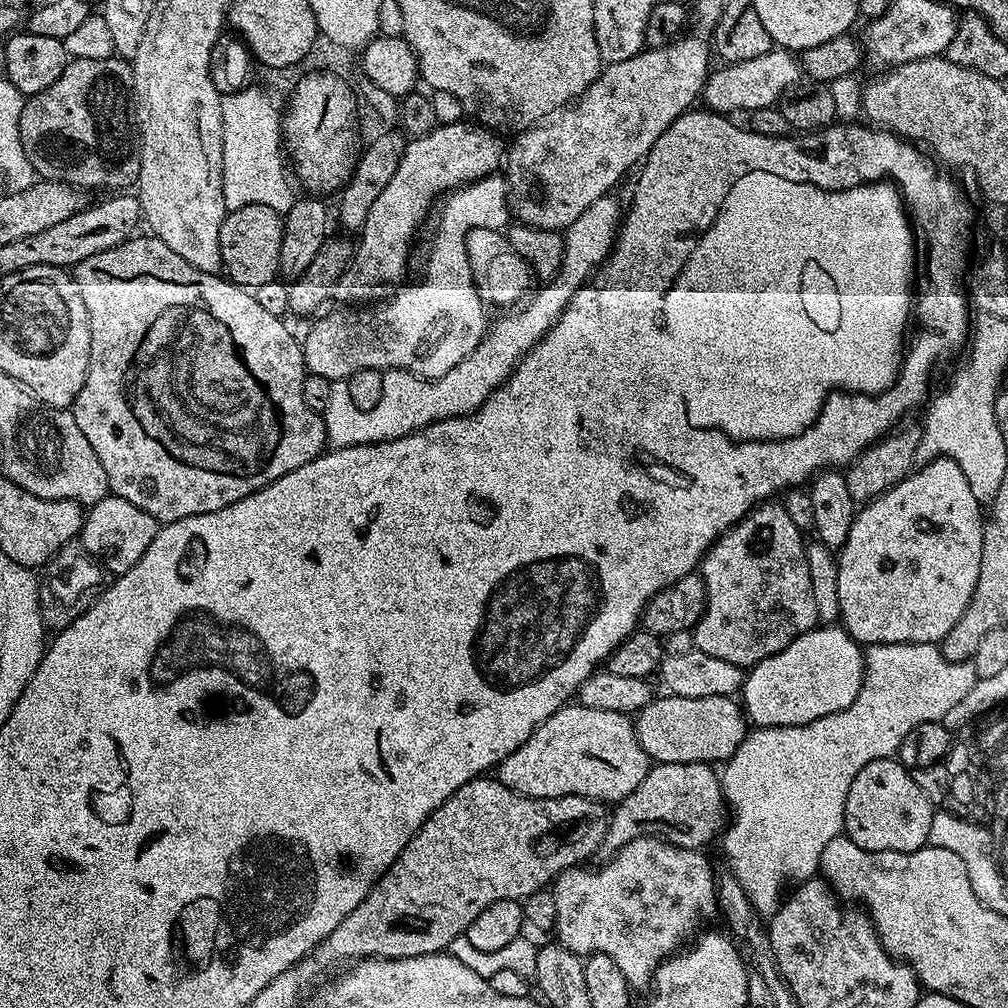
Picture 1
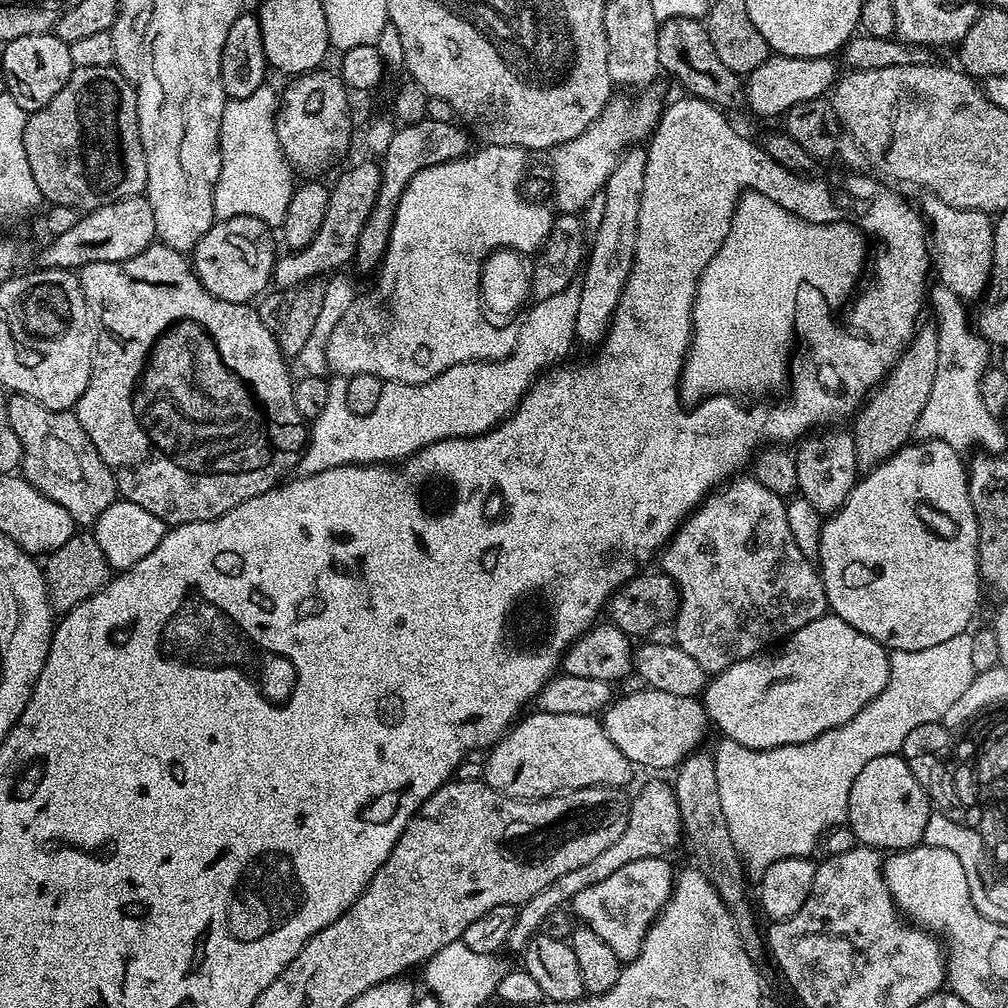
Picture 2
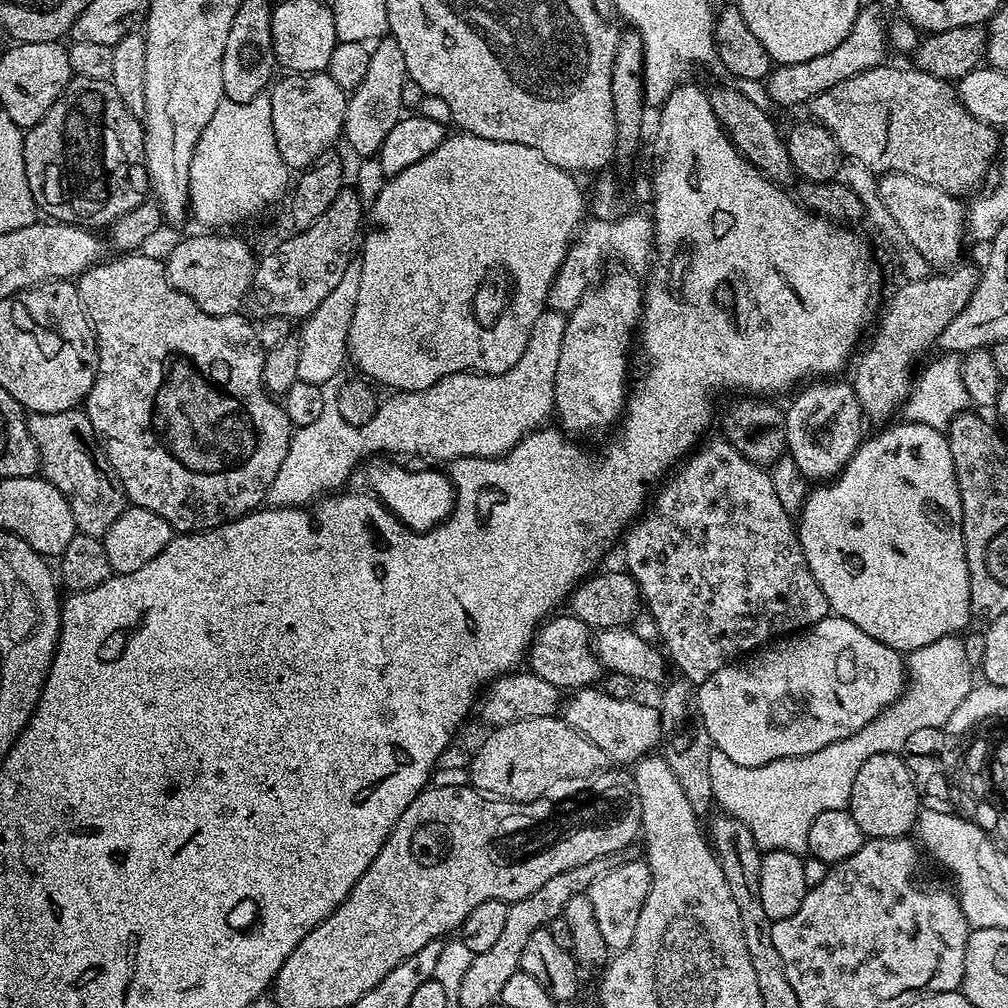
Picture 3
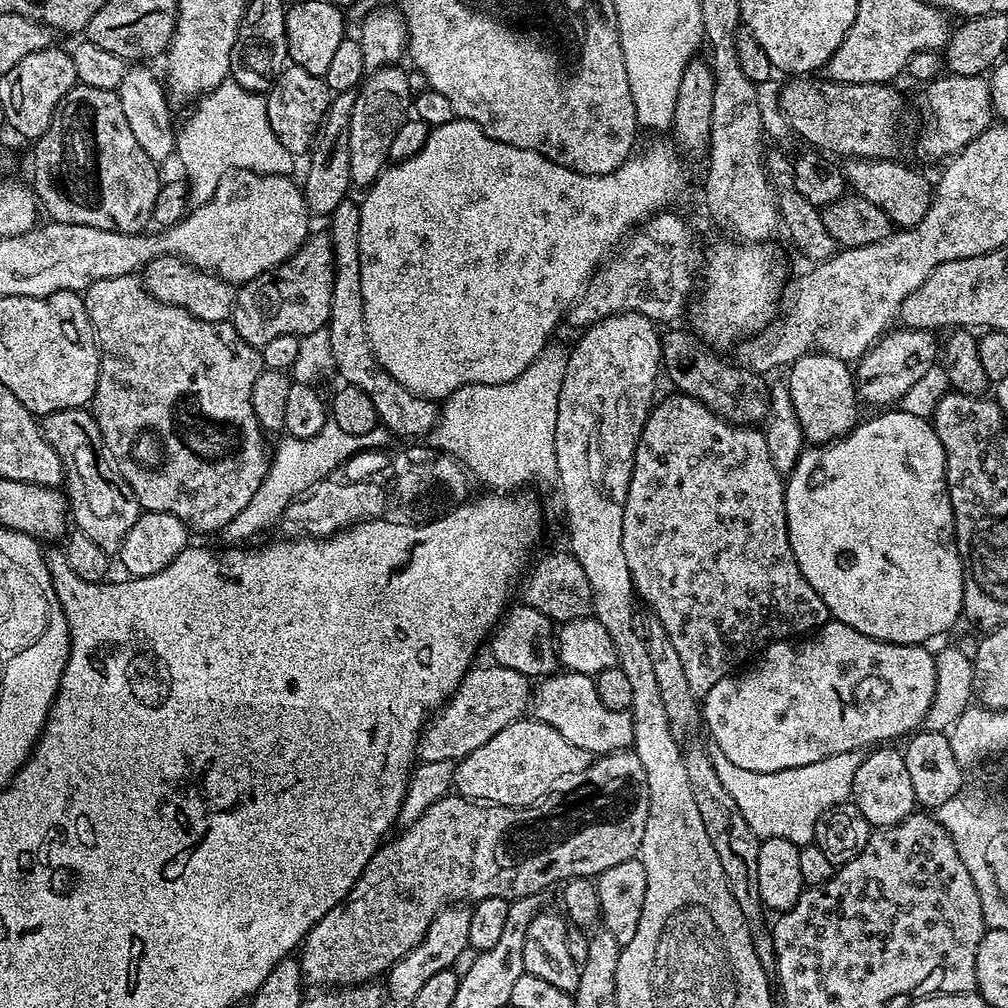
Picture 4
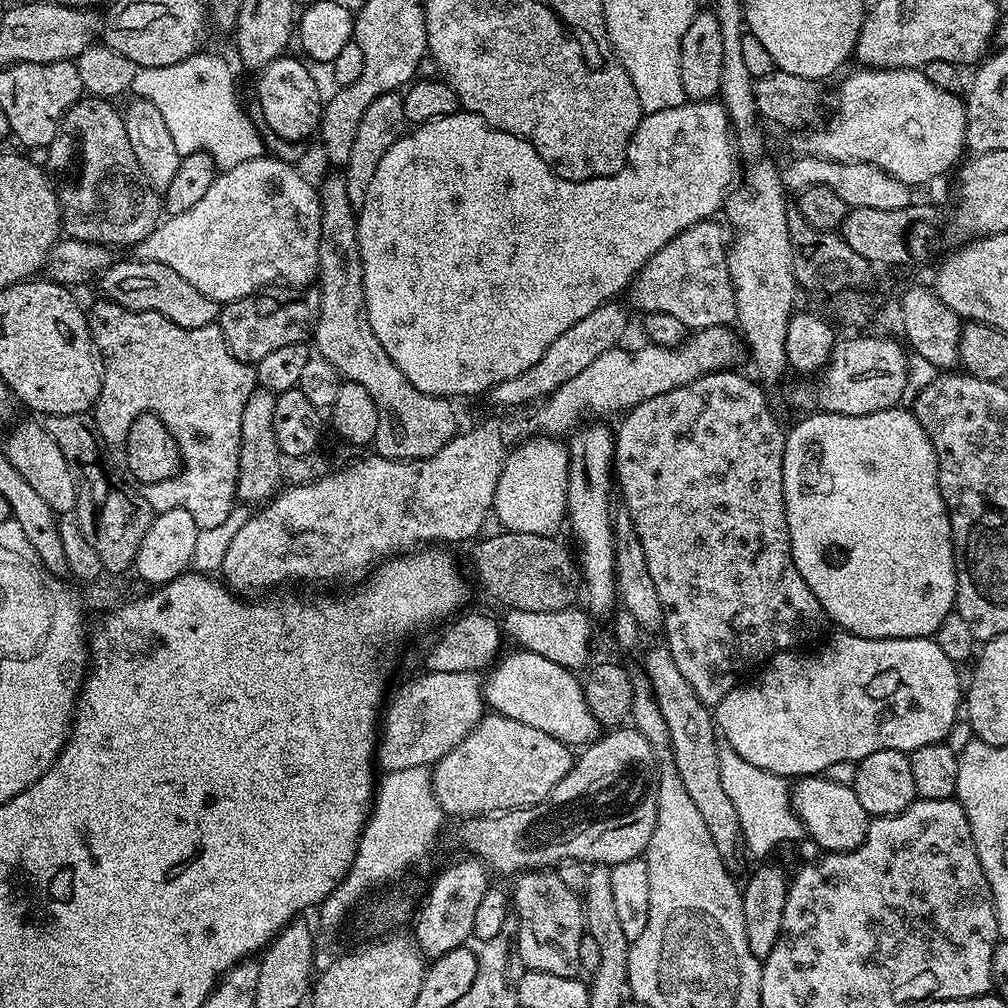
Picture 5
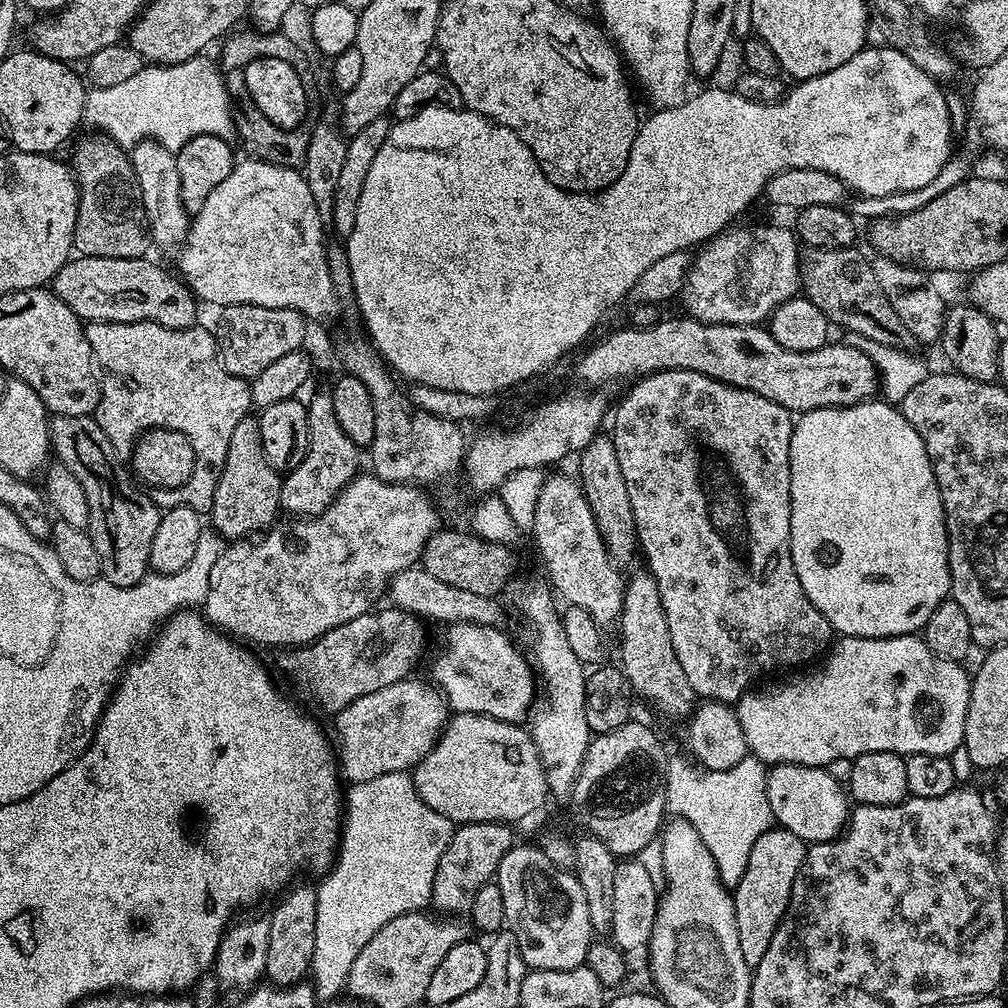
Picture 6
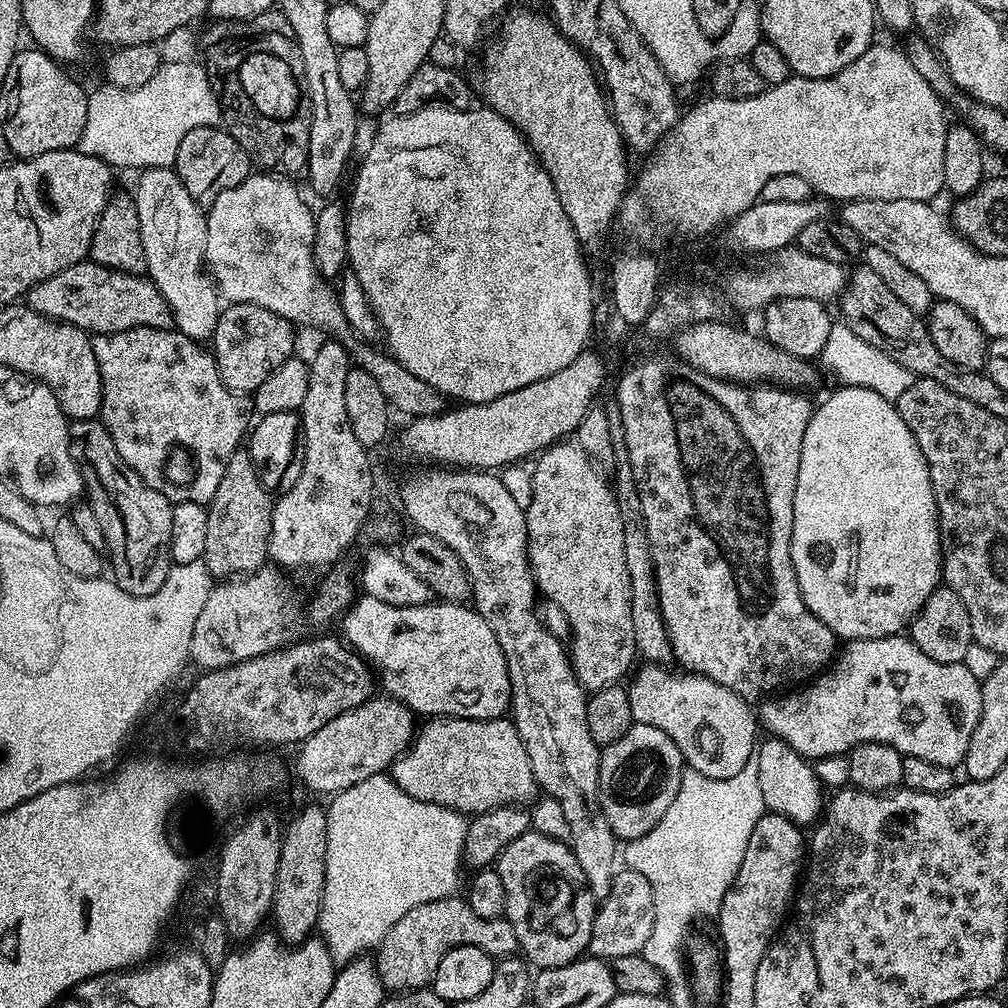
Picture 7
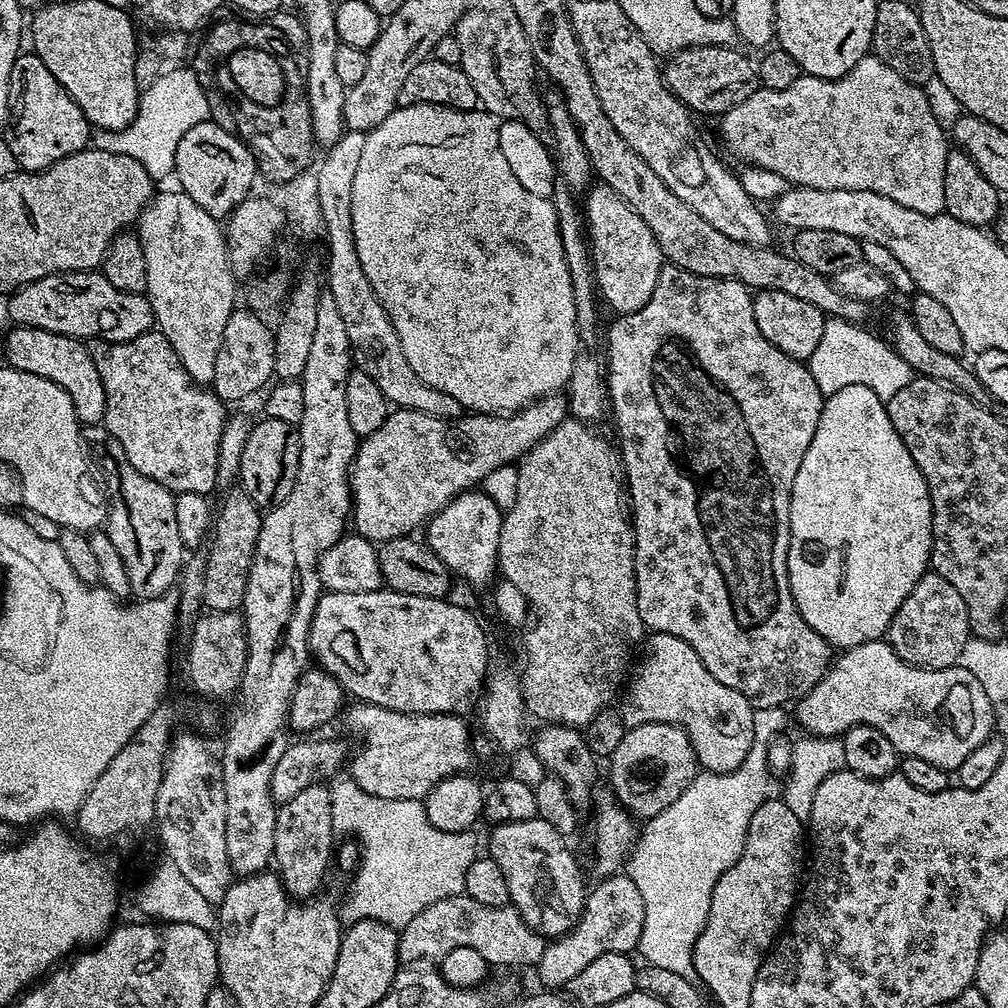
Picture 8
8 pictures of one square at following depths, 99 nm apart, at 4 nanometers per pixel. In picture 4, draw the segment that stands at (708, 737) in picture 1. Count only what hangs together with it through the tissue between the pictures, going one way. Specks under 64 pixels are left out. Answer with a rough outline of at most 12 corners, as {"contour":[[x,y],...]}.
{"contour":[[560,670],[531,715],[596,756],[632,748],[631,711],[607,709],[593,677]]}

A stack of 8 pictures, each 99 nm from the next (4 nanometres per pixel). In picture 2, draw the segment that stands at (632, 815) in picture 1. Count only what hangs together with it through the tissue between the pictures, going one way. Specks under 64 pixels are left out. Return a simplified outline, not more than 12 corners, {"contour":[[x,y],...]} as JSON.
{"contour":[[652,780],[630,800],[622,838],[519,905],[516,954],[550,910],[638,858],[682,840],[676,790]]}

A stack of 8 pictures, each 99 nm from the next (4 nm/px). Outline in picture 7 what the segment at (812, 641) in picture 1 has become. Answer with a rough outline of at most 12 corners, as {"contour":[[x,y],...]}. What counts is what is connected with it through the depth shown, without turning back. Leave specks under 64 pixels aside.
{"contour":[[845,643],[758,720],[812,762],[862,742],[952,768],[982,714],[967,663]]}

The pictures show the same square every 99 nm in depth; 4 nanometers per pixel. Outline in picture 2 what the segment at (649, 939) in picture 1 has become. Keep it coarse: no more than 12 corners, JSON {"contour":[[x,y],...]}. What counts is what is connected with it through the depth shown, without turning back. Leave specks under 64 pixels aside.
{"contour":[[638,858],[586,886],[575,919],[635,958],[672,897],[674,867]]}

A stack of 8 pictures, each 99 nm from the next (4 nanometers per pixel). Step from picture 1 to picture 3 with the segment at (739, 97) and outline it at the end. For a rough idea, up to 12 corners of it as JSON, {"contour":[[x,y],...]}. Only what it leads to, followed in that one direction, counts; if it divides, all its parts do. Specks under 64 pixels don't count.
{"contour":[[861,7],[834,50],[773,67],[768,96],[784,108],[881,67],[885,17]]}

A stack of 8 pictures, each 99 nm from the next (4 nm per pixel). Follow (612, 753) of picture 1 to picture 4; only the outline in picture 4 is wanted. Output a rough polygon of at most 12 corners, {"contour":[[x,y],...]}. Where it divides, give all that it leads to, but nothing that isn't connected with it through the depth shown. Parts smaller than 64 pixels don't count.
{"contour":[[521,718],[455,765],[466,800],[526,808],[593,753]]}

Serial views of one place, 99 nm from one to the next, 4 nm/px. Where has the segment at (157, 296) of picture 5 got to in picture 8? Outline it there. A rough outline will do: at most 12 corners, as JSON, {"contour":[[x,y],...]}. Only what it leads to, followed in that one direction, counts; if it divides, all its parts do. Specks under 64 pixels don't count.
{"contour":[[100,270],[9,296],[13,325],[117,344],[153,331],[147,295]]}

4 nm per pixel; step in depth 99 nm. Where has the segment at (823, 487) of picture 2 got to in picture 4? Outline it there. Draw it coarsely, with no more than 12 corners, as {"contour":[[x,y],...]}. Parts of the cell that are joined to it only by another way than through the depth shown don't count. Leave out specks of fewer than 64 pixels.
{"contour":[[807,352],[787,372],[805,441],[856,427],[853,369]]}

